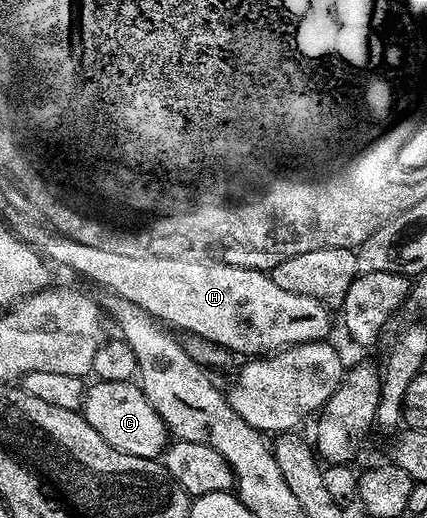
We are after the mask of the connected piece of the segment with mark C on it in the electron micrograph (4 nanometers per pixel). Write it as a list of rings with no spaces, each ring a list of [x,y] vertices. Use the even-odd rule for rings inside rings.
[[[95,381],[92,384],[92,387],[90,384],[86,388],[85,402],[81,408],[89,425],[93,425],[93,429],[97,429],[97,433],[101,433],[101,437],[113,445],[113,449],[121,449],[121,453],[129,453],[133,457],[158,460],[169,442],[169,432],[153,405],[149,405],[142,386],[135,381]]]

